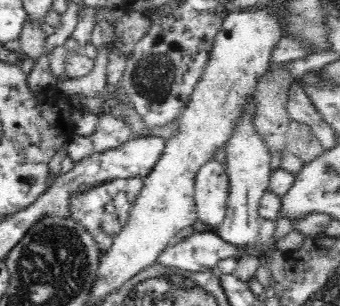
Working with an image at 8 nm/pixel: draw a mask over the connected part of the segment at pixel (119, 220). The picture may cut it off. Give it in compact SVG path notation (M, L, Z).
M143 177L119 178L103 181L99 185L93 185L88 189L81 189L81 191L71 193L67 207L69 208L69 217L81 224L91 234L95 243L97 243L99 255L108 252L117 235L120 234L123 226L127 223L133 203L137 199L143 184Z

